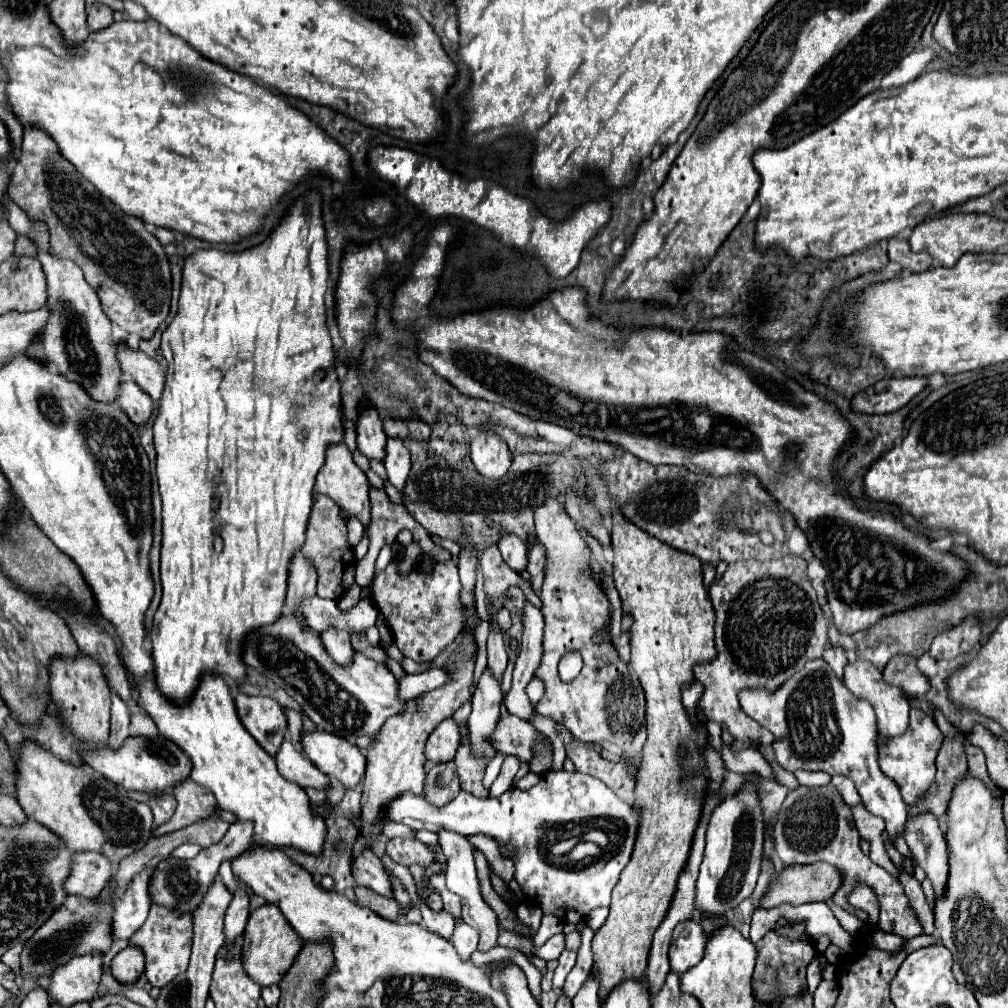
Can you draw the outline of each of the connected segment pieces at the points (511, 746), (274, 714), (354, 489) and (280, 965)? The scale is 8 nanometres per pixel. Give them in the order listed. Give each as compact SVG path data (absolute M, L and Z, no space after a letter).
M517 716L501 718L497 724L497 730L493 732L493 746L497 752L513 754L523 762L531 762L535 758L535 742L545 738L531 722L521 720Z
M237 694L235 706L247 732L261 744L263 750L275 756L287 730L287 714L283 706L273 698L247 694Z
M335 444L329 448L329 452L325 454L325 464L321 468L321 472L317 474L317 484L315 490L323 496L329 496L331 500L335 500L339 504L341 510L345 510L349 516L357 516L361 520L361 524L365 528L371 526L371 502L369 502L369 480L365 476L365 472L353 462L351 452L347 450L347 446Z
M263 904L249 914L249 922L243 932L243 968L247 976L251 976L251 980L255 980L259 986L279 984L285 972L293 966L301 946L301 938L285 920L281 910L273 904Z

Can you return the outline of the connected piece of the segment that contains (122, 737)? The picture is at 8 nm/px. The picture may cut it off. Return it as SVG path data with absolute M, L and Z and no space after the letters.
M113 694L113 706L111 706L111 736L109 736L109 750L119 750L123 742L129 738L129 710L125 702Z

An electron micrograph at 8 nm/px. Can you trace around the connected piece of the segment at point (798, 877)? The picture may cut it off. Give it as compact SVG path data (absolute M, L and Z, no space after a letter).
M827 862L787 866L781 872L775 872L767 892L759 900L759 908L825 902L835 894L839 884L839 872Z

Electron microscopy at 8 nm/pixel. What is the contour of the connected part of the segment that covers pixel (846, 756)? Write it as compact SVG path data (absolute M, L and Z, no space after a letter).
M823 658L807 662L801 672L789 678L773 694L765 690L743 690L739 700L753 720L775 734L773 752L781 768L789 772L821 770L831 776L841 774L851 778L865 808L885 820L889 838L893 840L895 834L903 834L907 804L903 802L897 784L893 784L879 768L877 716L869 702L853 698Z

